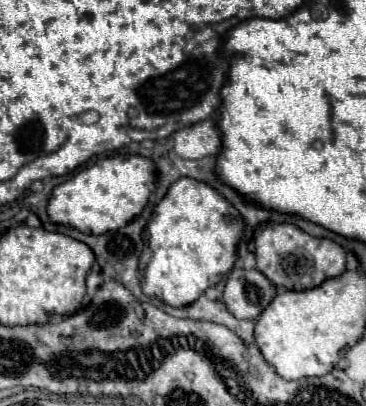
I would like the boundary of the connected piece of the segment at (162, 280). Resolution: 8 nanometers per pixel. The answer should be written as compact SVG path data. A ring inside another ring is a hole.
M191 177L175 181L145 227L145 251L139 261L143 293L159 297L173 307L195 303L233 269L243 229L245 219L211 185Z

